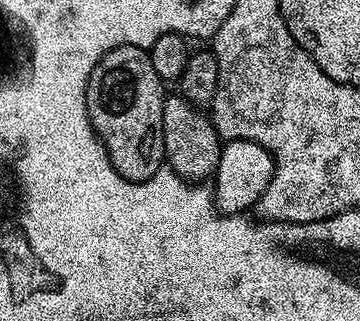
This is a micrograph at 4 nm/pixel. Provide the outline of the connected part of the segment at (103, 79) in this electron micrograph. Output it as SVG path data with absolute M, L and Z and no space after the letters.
M124 44L106 52L105 57L95 66L89 76L89 85L85 91L85 105L89 121L93 124L93 131L97 139L107 150L113 163L113 169L128 180L146 180L154 176L165 160L163 146L163 102L167 95L163 90L163 82L159 74L155 74L155 66L151 66L151 58L144 48L136 48Z

